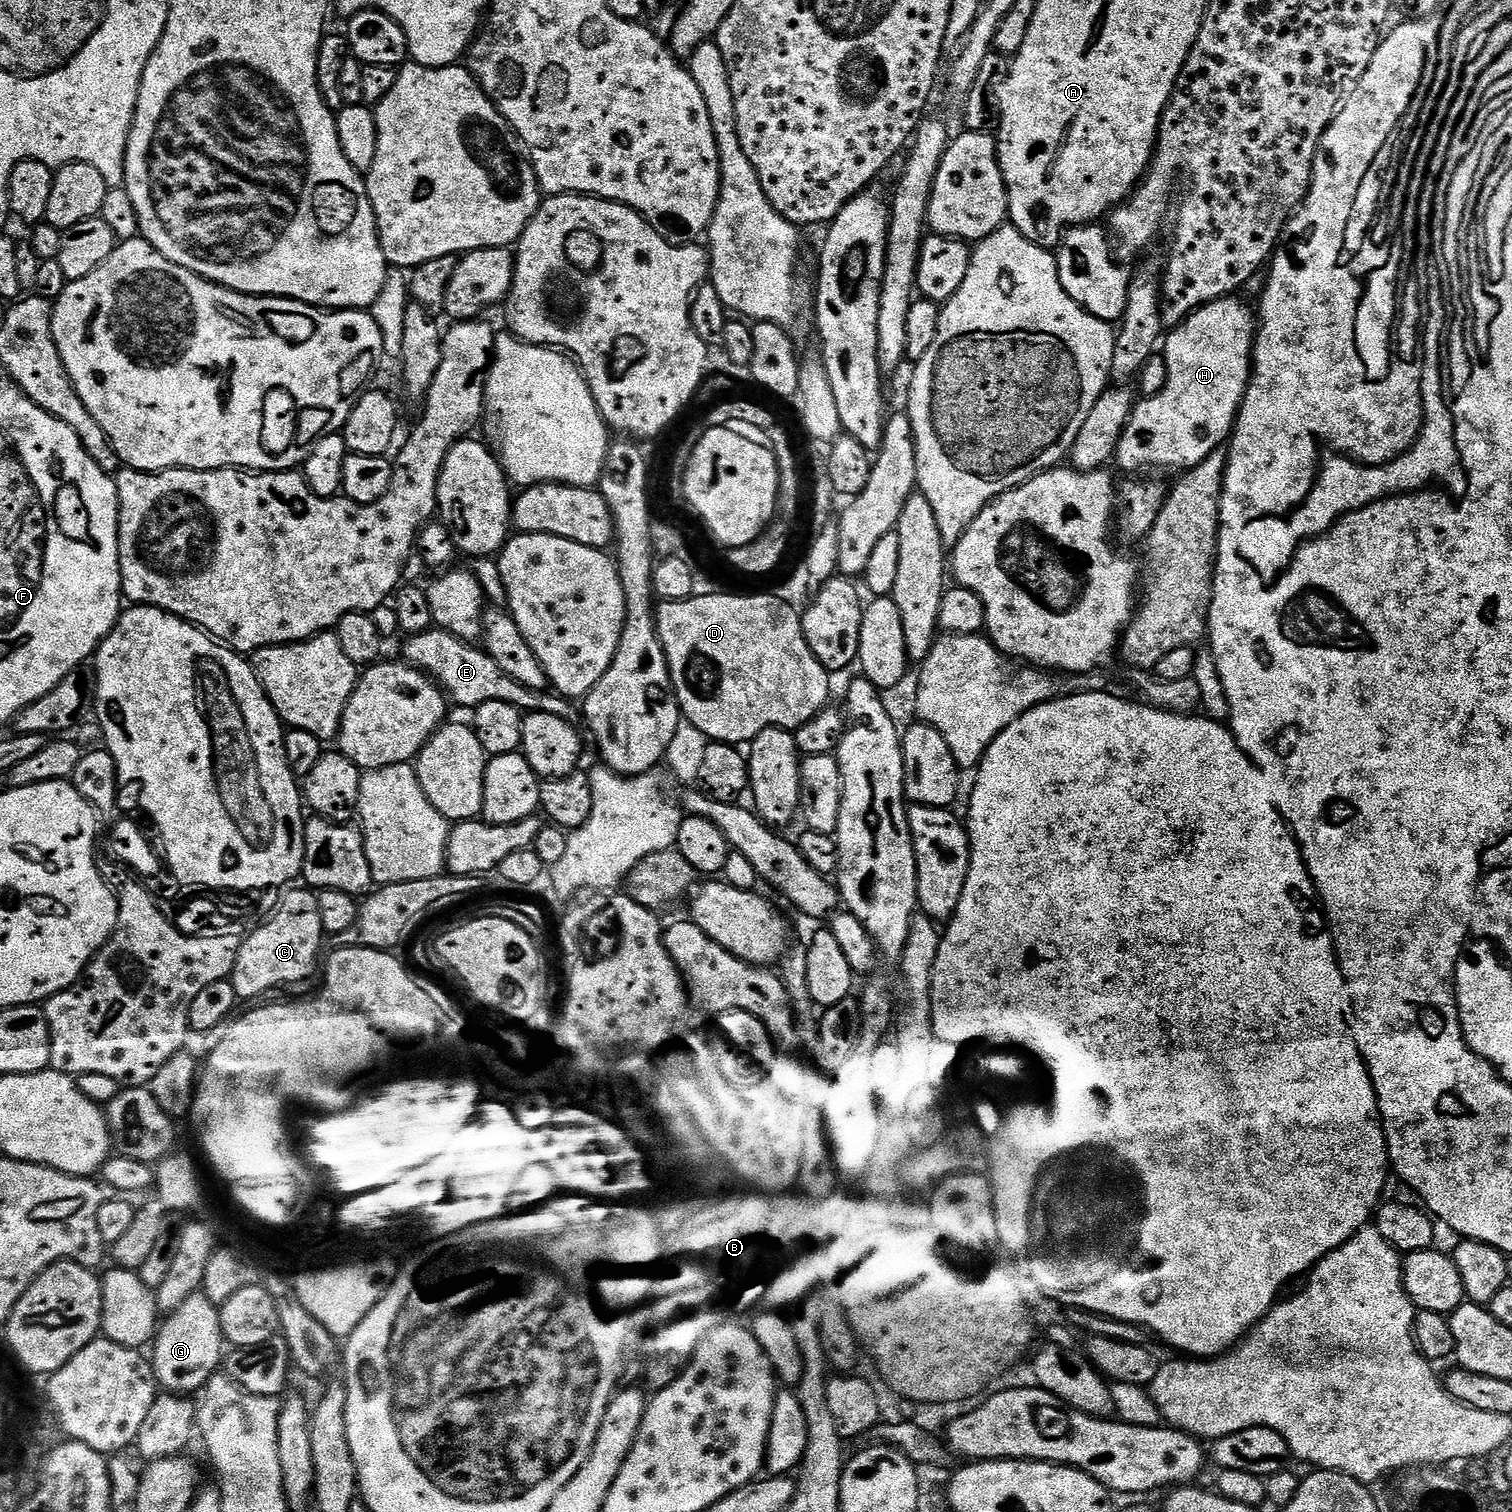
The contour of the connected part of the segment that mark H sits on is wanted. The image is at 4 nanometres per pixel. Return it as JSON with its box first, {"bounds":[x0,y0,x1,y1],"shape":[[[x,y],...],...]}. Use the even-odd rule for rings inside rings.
{"bounds":[1114,295,1258,472],"shape":[[[1231,295],[1225,296],[1222,300],[1210,302],[1206,306],[1199,308],[1198,311],[1191,312],[1184,323],[1167,333],[1166,339],[1162,344],[1162,355],[1168,371],[1166,386],[1162,386],[1162,390],[1158,394],[1141,399],[1133,407],[1128,419],[1128,425],[1124,427],[1124,433],[1118,442],[1114,457],[1115,463],[1120,463],[1122,471],[1140,472],[1143,468],[1180,468],[1179,470],[1187,470],[1198,466],[1198,462],[1202,462],[1211,452],[1217,451],[1223,445],[1220,444],[1223,440],[1225,443],[1231,437],[1236,426],[1236,418],[1240,414],[1240,404],[1244,401],[1244,395],[1248,389],[1248,381],[1252,379],[1252,345],[1256,343],[1256,329],[1258,327],[1258,320],[1254,315],[1253,309],[1251,312],[1242,301],[1236,299],[1240,298]]]}

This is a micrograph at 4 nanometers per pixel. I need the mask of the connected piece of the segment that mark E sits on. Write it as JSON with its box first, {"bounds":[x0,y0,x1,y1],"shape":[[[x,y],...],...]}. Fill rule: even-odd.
{"bounds":[403,630,573,720],"shape":[[[443,630],[423,632],[407,637],[403,642],[403,659],[412,667],[428,673],[440,685],[453,705],[461,704],[468,710],[475,710],[482,702],[510,702],[525,713],[545,712],[558,714],[558,718],[563,720],[573,719],[571,699],[552,690],[535,692],[514,682],[514,678],[510,678],[510,674],[506,674],[506,670],[502,670],[502,666],[498,666],[498,662],[494,662],[494,658],[490,658],[483,647],[475,643],[459,640],[454,634]]]}

